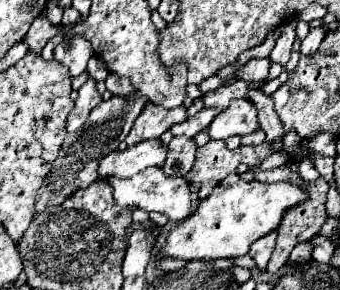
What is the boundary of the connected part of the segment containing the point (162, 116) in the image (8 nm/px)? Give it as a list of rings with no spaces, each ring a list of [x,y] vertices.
[[[148,102],[142,110],[142,114],[136,118],[130,134],[126,136],[126,144],[134,146],[138,142],[144,140],[154,140],[160,138],[162,132],[166,132],[172,124],[184,122],[186,120],[186,108],[178,106],[178,108],[162,108],[162,106],[154,106],[152,102]]]

